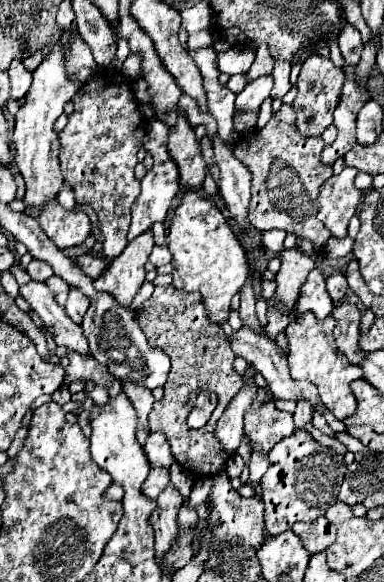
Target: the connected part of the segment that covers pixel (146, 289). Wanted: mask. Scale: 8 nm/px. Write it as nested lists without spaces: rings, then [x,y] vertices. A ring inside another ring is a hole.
[[[145,281],[143,285],[141,285],[141,289],[139,289],[139,293],[135,295],[135,299],[133,299],[133,303],[131,303],[131,307],[133,309],[137,309],[139,305],[143,305],[143,301],[149,297],[153,293],[153,283],[149,283],[149,281]]]

